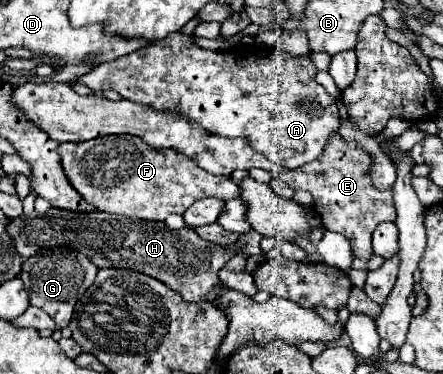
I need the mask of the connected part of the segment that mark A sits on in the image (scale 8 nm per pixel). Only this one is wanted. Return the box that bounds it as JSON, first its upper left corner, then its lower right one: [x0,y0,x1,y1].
[77,33,341,169]

